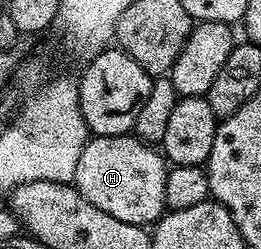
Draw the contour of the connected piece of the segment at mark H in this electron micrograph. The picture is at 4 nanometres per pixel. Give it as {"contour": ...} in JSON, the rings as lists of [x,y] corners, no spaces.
{"contour":[[[134,134],[125,136],[92,135],[81,150],[73,187],[97,210],[113,214],[120,222],[154,225],[164,215],[165,178],[169,171],[168,161],[156,145],[147,144]]]}

